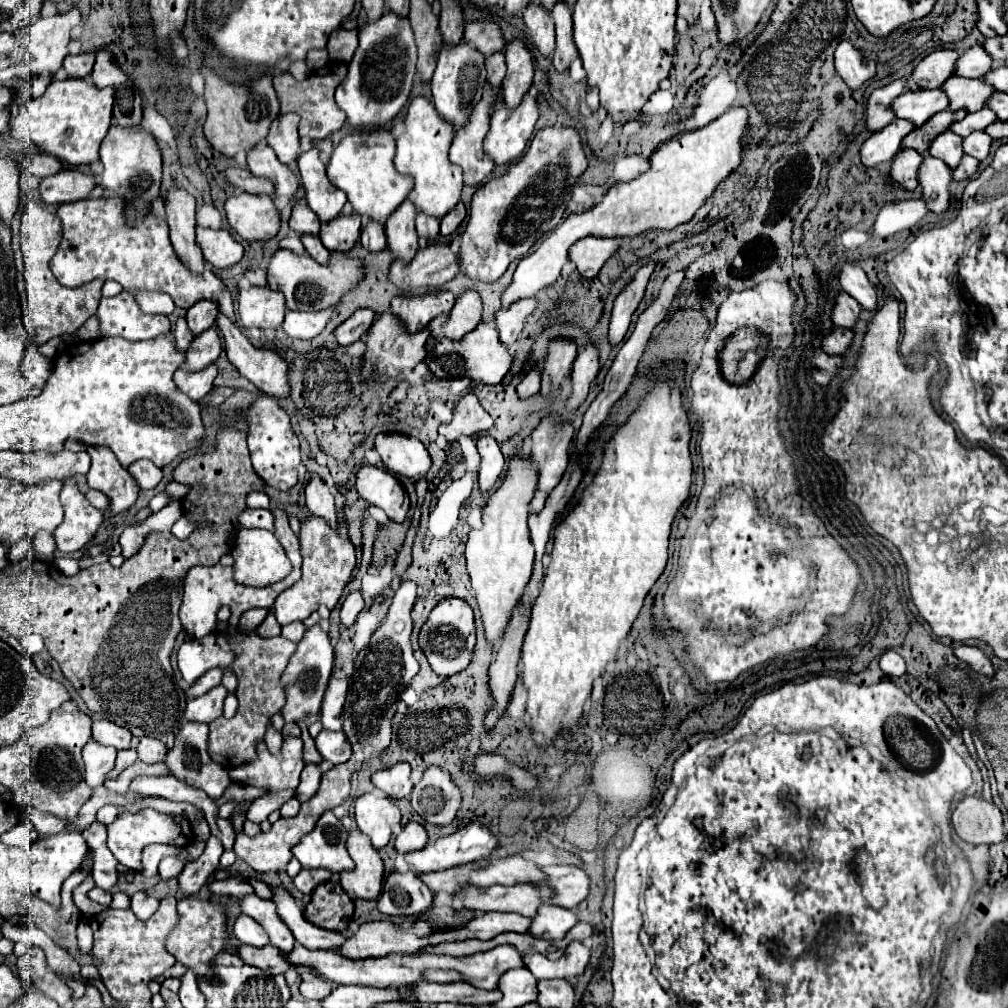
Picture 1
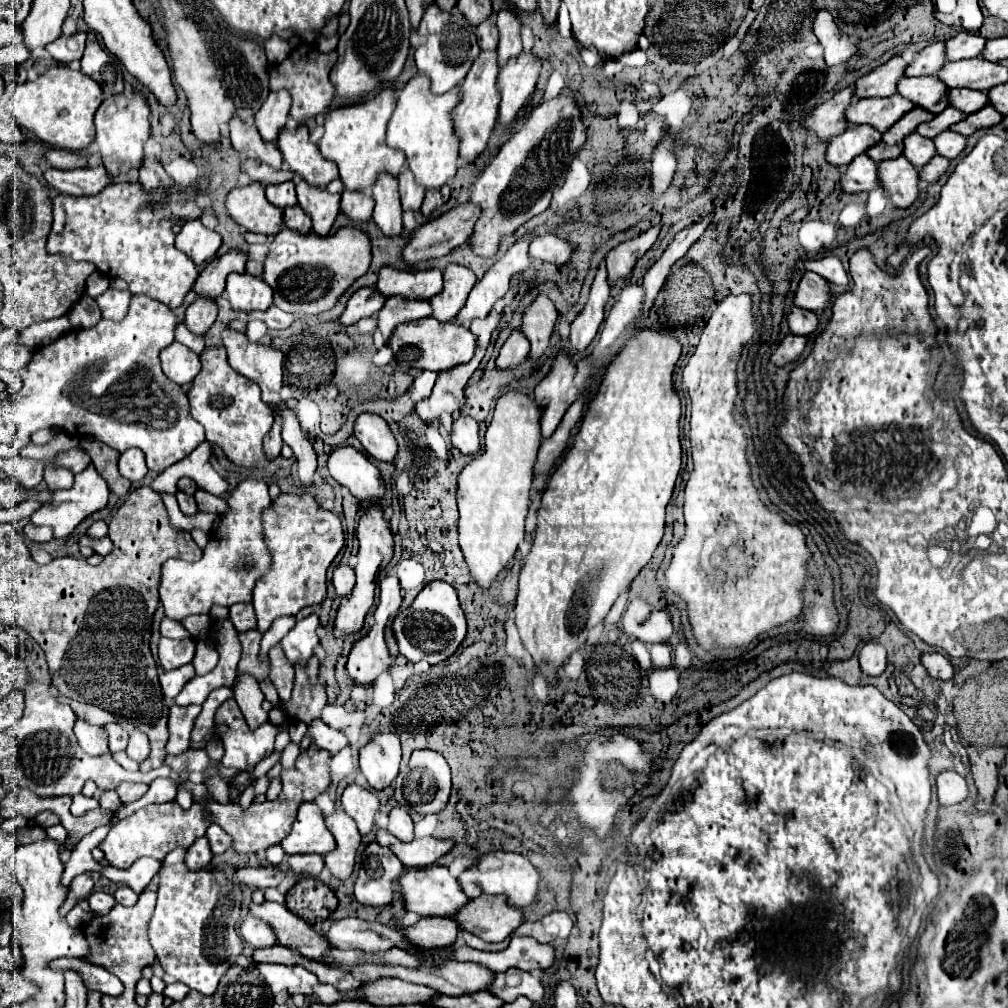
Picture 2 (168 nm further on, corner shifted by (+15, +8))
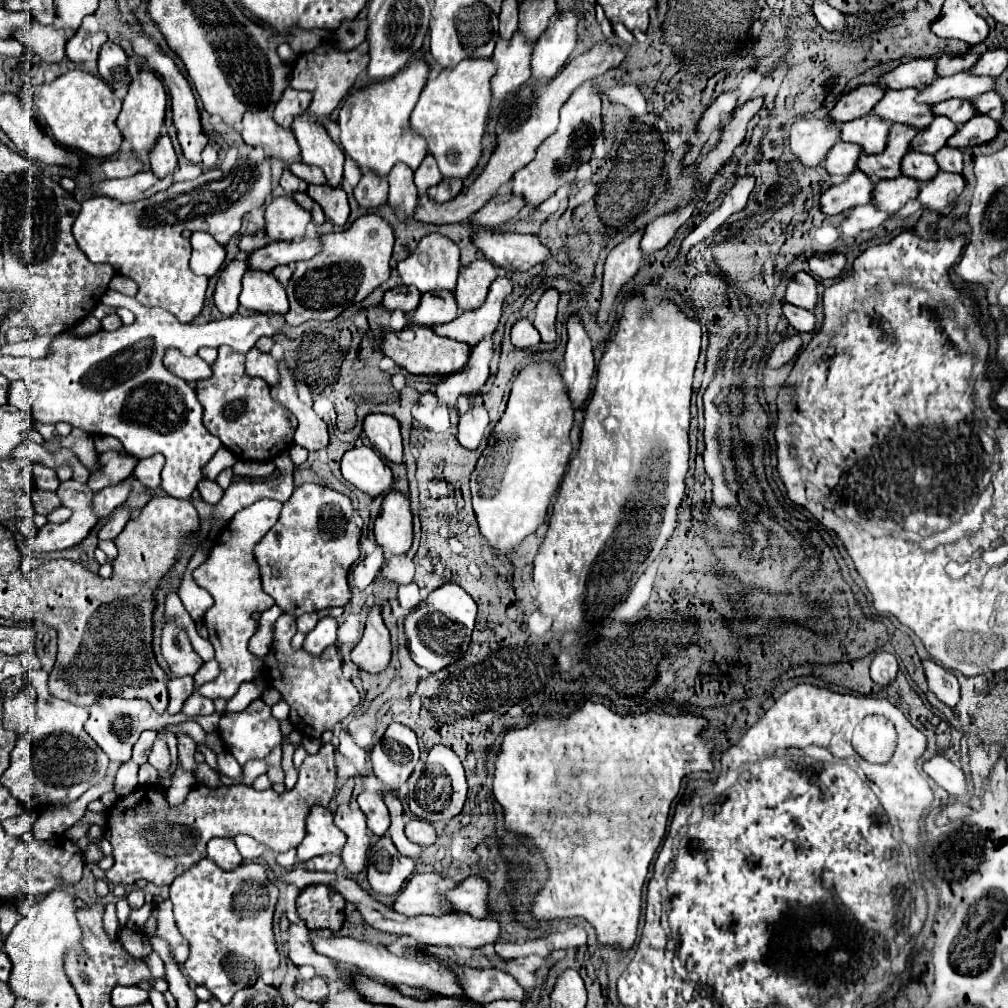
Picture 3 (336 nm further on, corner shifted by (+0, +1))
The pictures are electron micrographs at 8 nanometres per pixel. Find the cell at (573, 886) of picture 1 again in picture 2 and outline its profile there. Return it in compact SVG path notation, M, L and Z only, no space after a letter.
M490 851L484 853L476 859L476 863L472 867L468 867L460 877L460 887L464 889L468 899L480 897L482 893L488 895L504 895L508 905L514 907L526 907L534 901L536 893L538 893L538 881L540 881L540 873L534 869L534 865L518 855L518 853L506 853L506 851Z

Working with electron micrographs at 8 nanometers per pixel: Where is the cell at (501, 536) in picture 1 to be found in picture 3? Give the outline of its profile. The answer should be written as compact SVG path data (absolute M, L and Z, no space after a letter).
M535 362L525 366L513 382L507 410L499 420L499 424L489 434L487 448L483 450L471 474L471 494L477 524L483 538L497 552L497 556L511 554L529 534L537 532L537 528L545 522L551 498L561 484L561 478L569 462L569 454L573 450L569 440L571 428L573 428L573 408L571 402L567 400L567 390L563 388L559 368L553 362Z

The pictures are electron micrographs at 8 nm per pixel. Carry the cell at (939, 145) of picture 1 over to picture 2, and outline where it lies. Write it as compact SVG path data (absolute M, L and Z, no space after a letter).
M910 133L904 139L904 157L908 157L908 161L912 161L912 165L916 165L916 169L920 169L922 165L926 165L932 157L934 157L934 145L932 139L922 137L918 133Z

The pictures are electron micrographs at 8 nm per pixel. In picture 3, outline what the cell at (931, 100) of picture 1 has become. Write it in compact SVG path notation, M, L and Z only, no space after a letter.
M867 114L843 124L841 140L855 142L865 148L865 154L879 154L887 146L887 136L891 130L891 120L879 118L877 114Z

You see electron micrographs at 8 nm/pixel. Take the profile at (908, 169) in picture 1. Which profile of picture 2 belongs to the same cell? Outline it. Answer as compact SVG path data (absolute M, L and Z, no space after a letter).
M864 153L858 155L840 177L842 191L844 193L868 193L868 191L880 189L876 169L878 165L870 157L866 157Z

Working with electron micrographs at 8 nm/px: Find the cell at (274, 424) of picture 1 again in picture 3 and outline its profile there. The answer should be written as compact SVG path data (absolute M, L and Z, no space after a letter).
M221 346L219 356L213 362L213 376L197 382L197 398L205 408L205 428L219 436L225 448L229 448L239 460L273 460L285 446L293 444L295 418L269 396L269 384L261 378L251 378L243 368L245 356Z

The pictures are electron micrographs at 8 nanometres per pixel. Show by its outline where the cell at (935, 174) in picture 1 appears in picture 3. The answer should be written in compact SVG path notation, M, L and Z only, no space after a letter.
M899 176L899 178L891 178L891 180L879 180L875 184L875 200L877 200L877 208L885 210L885 212L899 212L909 200L919 196L919 180L911 178L911 176Z

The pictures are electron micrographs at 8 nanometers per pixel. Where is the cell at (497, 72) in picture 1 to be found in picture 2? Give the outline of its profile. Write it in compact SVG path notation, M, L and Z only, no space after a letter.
M488 17L488 21L482 21L478 25L476 37L478 37L480 49L496 49L496 45L498 45L498 33L496 33L496 23L494 23L492 17Z

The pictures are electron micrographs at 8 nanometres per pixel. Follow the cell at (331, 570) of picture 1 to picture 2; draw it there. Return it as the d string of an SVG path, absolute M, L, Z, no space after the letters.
M280 493L272 505L264 509L262 519L264 543L272 557L272 569L256 581L252 605L258 617L258 631L266 633L276 617L296 615L302 607L326 599L326 571L344 545L344 533L338 515L320 509L312 493Z

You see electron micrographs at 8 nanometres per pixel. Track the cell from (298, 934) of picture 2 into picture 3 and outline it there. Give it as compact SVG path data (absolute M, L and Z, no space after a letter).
M313 930L309 932L309 938L311 938L311 946L315 952L319 952L347 968L357 968L359 972L363 972L365 976L369 976L373 980L381 980L387 984L405 984L405 986L429 990L429 992L441 994L441 996L465 996L465 988L461 986L457 974L447 968L441 968L439 964L407 960L407 958L391 954L385 946L375 946L371 942L363 942L363 940L355 940L355 938L343 938L343 936L323 938L323 936L317 936Z

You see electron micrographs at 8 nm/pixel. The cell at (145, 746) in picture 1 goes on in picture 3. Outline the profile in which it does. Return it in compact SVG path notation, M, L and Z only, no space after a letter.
M159 736L159 738L155 740L155 744L153 744L153 748L151 748L151 754L149 754L149 764L151 764L153 768L157 768L159 772L165 772L165 770L169 768L171 760L169 760L169 750L167 750L165 738Z

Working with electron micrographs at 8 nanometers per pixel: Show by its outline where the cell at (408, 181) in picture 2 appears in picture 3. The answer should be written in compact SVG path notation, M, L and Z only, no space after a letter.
M427 154L427 158L421 162L421 166L415 170L415 186L419 190L419 196L425 196L427 190L435 184L439 184L443 178L441 178L441 172L433 160L433 156Z

